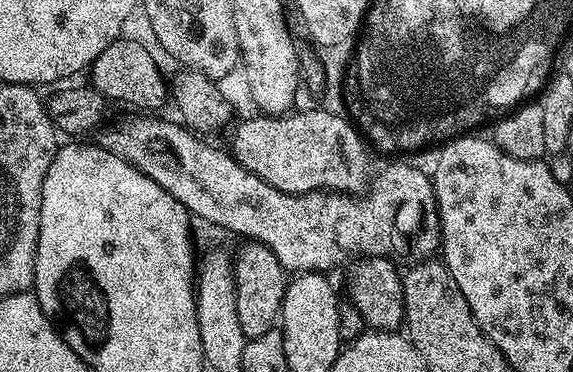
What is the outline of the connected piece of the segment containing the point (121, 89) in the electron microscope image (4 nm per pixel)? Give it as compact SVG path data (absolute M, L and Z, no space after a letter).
M123 36L117 38L89 66L89 85L97 90L103 98L111 103L123 102L131 106L134 112L158 112L162 105L168 102L168 78L162 75L156 59L150 55L150 50L142 42Z

